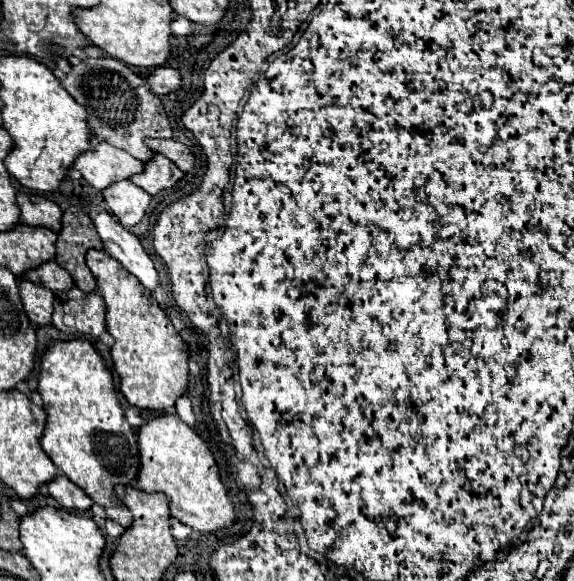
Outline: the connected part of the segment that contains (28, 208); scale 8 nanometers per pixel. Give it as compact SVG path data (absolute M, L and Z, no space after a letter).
M17 194L17 204L21 210L21 222L25 224L45 224L51 230L59 230L61 224L61 208L41 196L41 194Z

